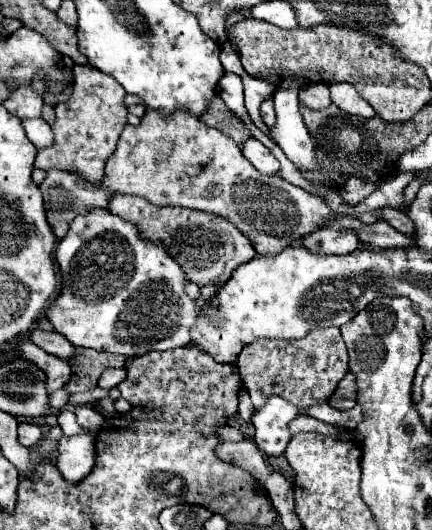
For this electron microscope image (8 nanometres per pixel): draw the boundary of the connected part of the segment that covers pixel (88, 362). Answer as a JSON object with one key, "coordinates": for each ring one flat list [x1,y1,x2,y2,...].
{"coordinates":[[76,349,70,365,74,367,74,377,68,381,66,387,70,393,78,393,92,389,106,367,124,367,126,357,94,349]]}

